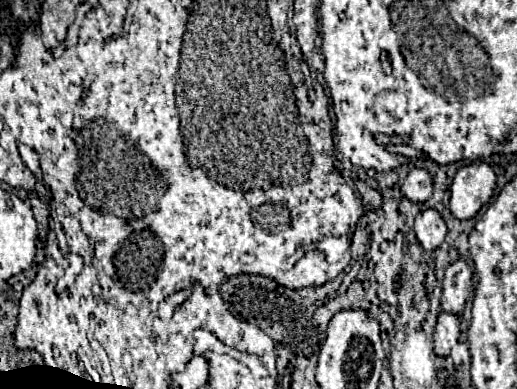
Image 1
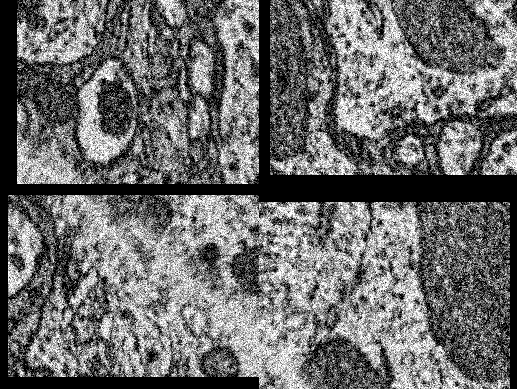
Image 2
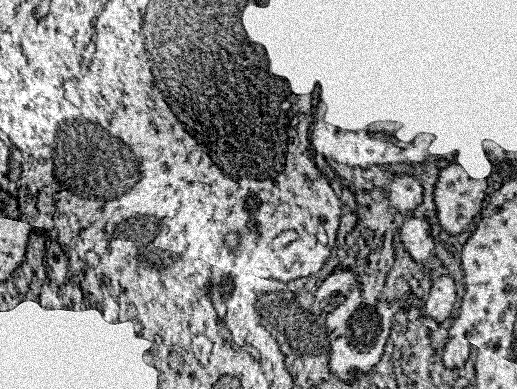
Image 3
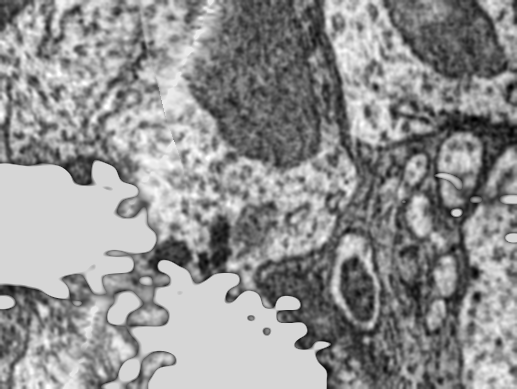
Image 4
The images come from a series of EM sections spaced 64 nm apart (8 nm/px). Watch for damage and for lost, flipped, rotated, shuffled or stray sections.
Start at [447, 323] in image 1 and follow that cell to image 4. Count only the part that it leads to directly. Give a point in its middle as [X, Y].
[437, 314]

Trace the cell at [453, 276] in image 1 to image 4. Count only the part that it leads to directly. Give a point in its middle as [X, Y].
[445, 274]

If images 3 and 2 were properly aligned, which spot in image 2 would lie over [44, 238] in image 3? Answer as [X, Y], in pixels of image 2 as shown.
[48, 256]

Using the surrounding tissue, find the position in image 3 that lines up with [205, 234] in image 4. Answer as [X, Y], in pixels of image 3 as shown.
[182, 243]

